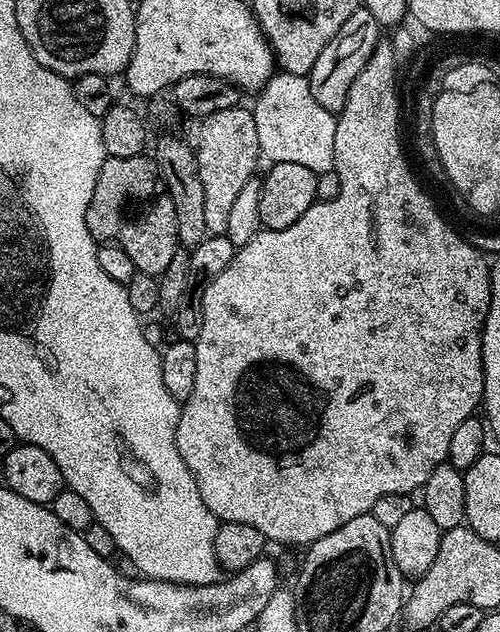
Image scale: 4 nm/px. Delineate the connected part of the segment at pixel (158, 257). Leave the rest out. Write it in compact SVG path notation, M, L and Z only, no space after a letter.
M106 157L99 168L99 180L95 180L95 192L91 192L91 204L87 204L87 228L98 243L123 248L137 273L160 276L179 248L175 204L156 161L145 157Z

